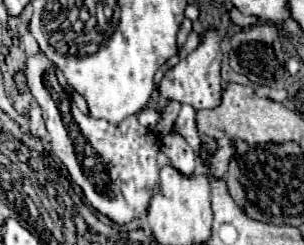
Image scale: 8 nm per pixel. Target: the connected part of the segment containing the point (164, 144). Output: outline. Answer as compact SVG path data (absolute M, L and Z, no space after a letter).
M171 132L161 140L161 152L171 160L171 166L185 176L195 172L195 154L183 136Z

